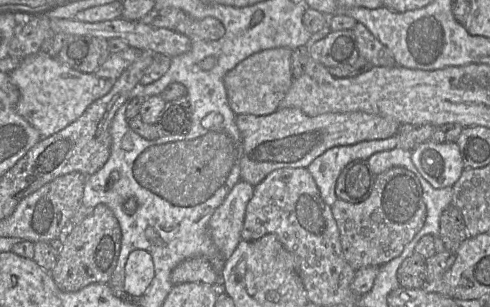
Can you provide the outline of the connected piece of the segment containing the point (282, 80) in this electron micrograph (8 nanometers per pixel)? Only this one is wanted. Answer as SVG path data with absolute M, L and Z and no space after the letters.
M286 47L263 50L241 61L224 76L228 103L236 115L266 116L279 109L294 80L291 73L292 54L293 50Z

